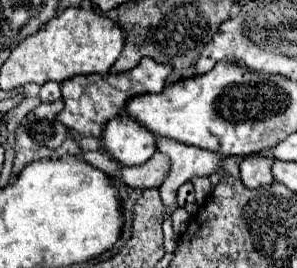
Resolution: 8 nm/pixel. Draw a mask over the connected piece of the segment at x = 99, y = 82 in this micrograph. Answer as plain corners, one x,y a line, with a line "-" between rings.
144,57
136,69
124,71
124,73
108,73
108,75
78,75
62,83
62,101
64,109
56,115
56,119
66,125
70,131
80,135
94,135
102,137
102,131
106,127
106,121
120,115
124,111
124,105
144,93
158,93
164,89
166,77
172,73
170,65
160,65
150,57

